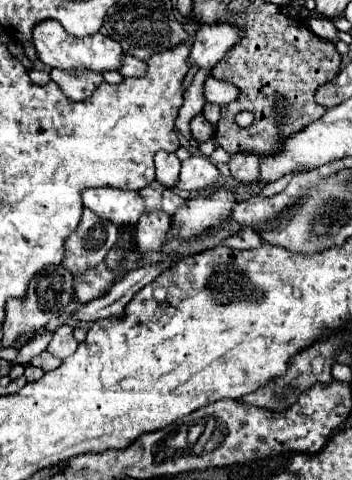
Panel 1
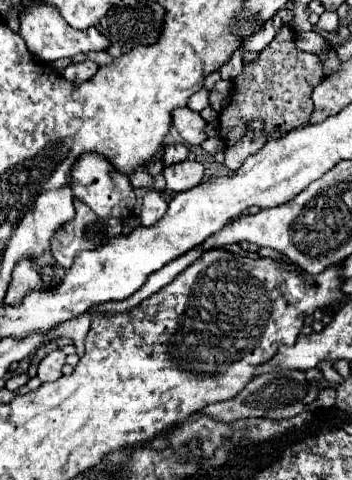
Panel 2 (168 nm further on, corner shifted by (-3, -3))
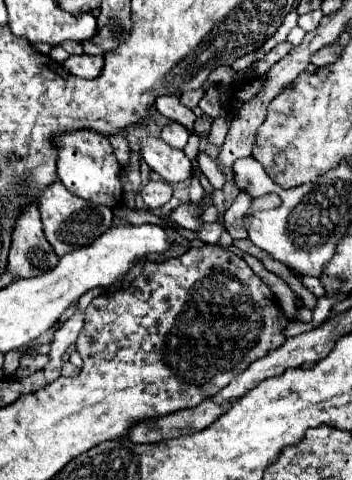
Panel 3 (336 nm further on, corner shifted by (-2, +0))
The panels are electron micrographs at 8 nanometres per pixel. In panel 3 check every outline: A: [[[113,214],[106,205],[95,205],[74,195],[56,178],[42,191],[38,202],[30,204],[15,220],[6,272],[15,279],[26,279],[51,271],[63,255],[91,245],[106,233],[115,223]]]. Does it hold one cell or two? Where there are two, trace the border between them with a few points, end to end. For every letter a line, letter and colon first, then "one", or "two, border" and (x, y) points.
A: two, border (37, 203), (42, 232), (50, 247), (59, 258)

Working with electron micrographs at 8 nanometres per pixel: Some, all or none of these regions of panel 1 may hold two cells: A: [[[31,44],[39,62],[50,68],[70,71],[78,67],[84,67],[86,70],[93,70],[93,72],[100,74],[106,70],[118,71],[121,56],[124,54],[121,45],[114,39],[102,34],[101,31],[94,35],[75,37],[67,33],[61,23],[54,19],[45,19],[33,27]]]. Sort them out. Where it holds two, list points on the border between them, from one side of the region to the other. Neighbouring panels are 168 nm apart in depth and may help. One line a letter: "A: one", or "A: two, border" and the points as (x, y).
A: one

